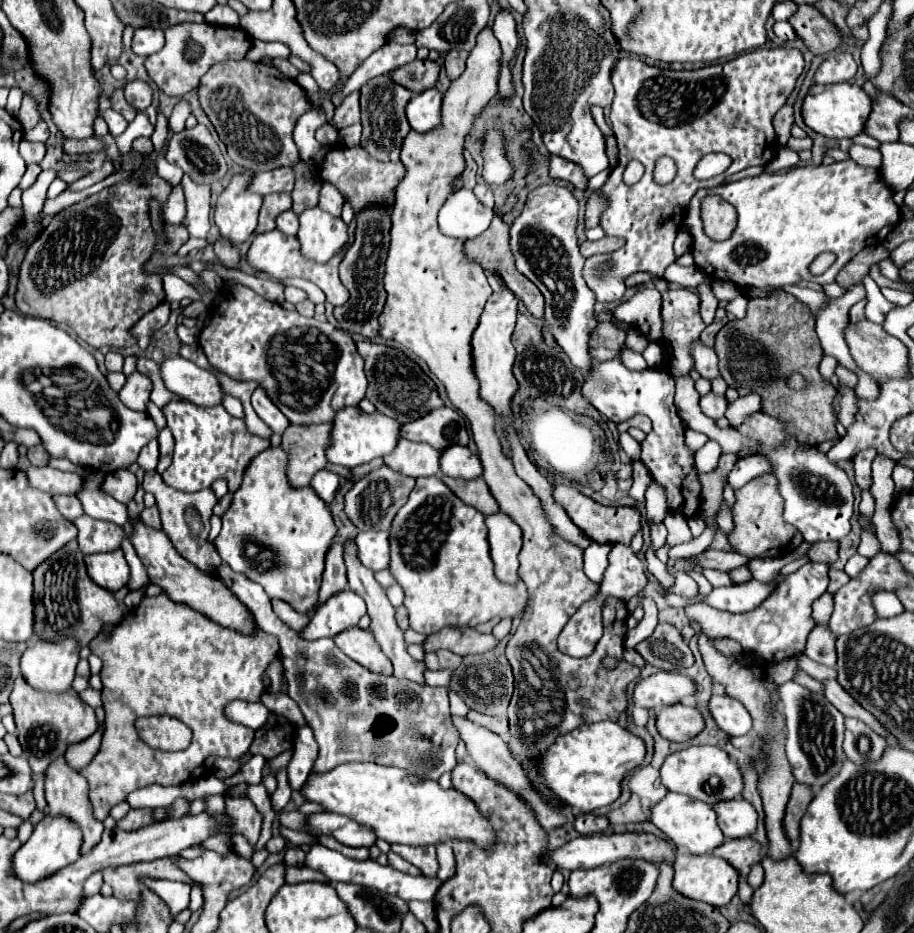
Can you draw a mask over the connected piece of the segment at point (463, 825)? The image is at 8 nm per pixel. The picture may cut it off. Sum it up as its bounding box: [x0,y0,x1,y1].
[300,763,496,845]

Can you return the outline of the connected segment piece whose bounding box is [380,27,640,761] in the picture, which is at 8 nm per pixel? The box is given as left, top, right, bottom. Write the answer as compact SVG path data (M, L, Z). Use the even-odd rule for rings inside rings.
M490 27L482 29L478 35L478 43L472 49L466 71L452 81L450 89L444 95L442 103L442 127L428 131L428 133L416 133L410 131L402 143L400 159L406 165L406 177L400 181L396 189L396 203L392 211L392 229L390 229L390 249L386 259L386 273L384 273L384 287L388 293L384 311L380 313L380 335L382 339L402 343L410 351L414 351L420 359L426 361L430 371L444 383L446 395L450 403L460 409L466 419L470 421L470 429L474 435L474 443L480 453L480 461L484 467L484 481L492 493L492 497L498 501L500 511L512 517L512 521L522 529L522 551L520 551L520 579L528 587L528 605L524 611L524 617L512 635L512 639L506 645L506 659L512 665L514 671L514 695L508 707L508 719L510 719L510 749L516 755L516 759L534 759L538 757L558 735L568 733L570 729L576 729L582 723L596 723L596 721L616 721L620 713L626 711L628 699L626 699L626 687L630 681L636 681L640 677L640 669L628 661L624 661L624 635L628 631L626 617L628 609L626 603L618 597L608 597L604 605L604 635L600 643L596 645L594 653L582 659L574 659L564 655L556 647L556 637L568 623L568 619L576 613L576 609L592 599L596 593L600 593L598 583L590 581L582 571L582 549L566 543L560 539L552 527L548 525L544 511L540 507L540 499L532 493L532 489L518 477L514 471L512 459L504 455L500 439L496 435L496 413L492 413L492 407L480 397L480 383L476 381L476 373L472 369L472 331L476 331L480 313L484 309L484 303L492 295L492 289L488 285L488 279L484 275L484 269L464 257L464 241L446 237L438 231L436 215L444 201L452 195L452 179L464 171L464 137L470 131L474 115L480 113L480 109L488 103L488 99L496 93L496 73L500 73L500 43L496 41L496 35ZM604 657L618 659L618 665L614 669L606 669L602 665Z

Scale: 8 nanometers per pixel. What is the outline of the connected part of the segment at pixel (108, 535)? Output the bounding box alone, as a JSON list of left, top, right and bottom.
[74,515,126,555]

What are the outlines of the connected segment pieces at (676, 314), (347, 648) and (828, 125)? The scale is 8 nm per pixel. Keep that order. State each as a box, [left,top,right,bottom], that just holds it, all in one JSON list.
[[662,287,706,379],[334,627,392,675],[802,83,872,137]]

